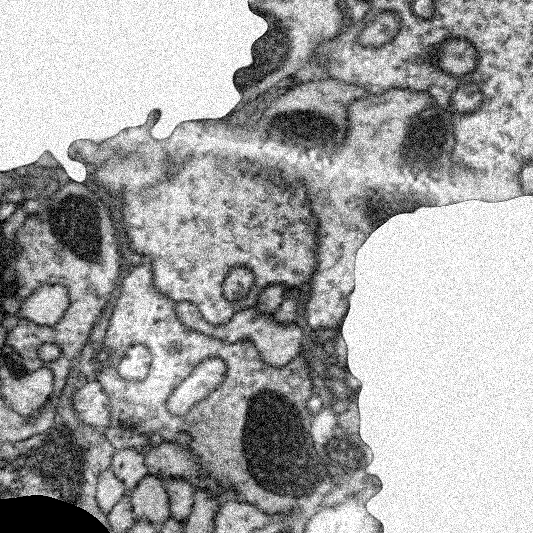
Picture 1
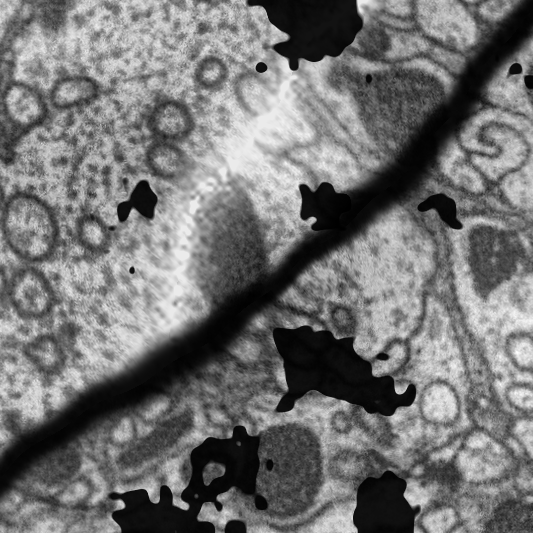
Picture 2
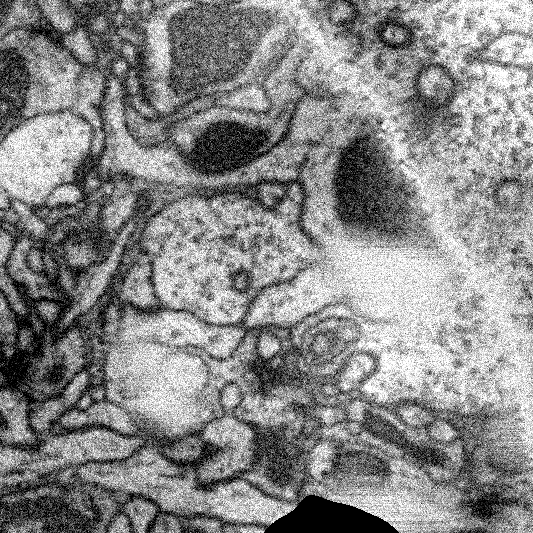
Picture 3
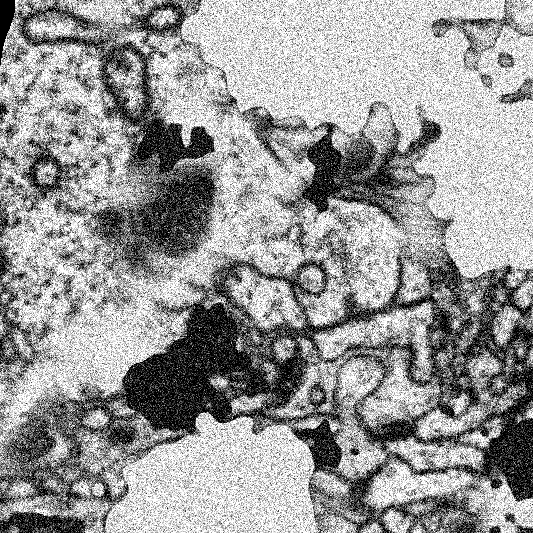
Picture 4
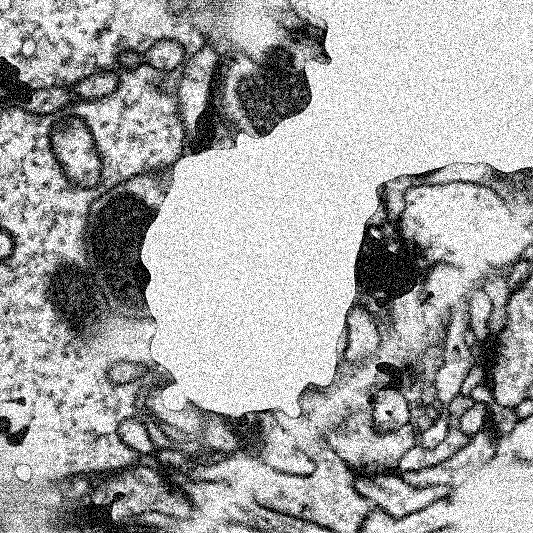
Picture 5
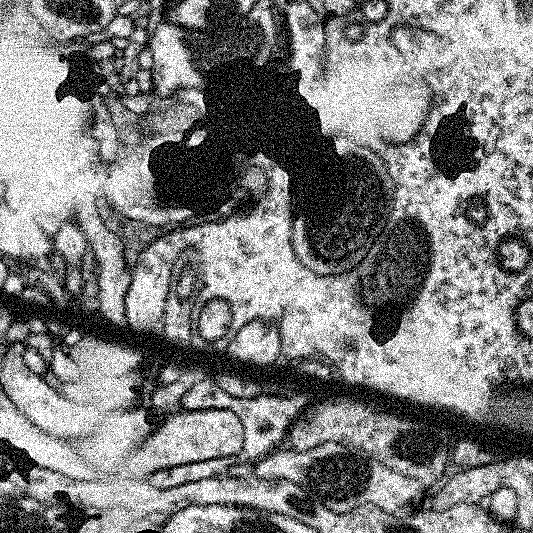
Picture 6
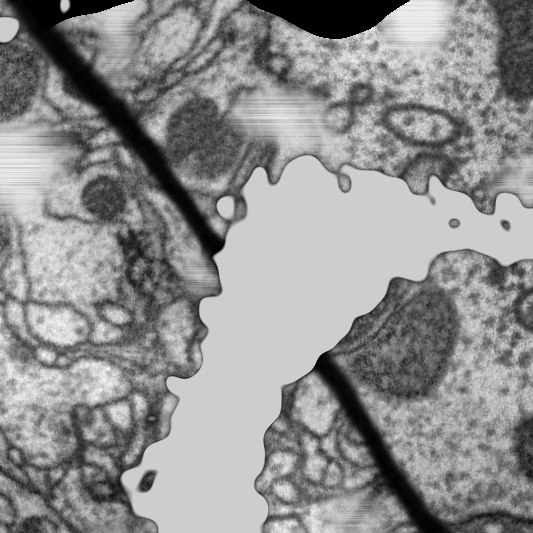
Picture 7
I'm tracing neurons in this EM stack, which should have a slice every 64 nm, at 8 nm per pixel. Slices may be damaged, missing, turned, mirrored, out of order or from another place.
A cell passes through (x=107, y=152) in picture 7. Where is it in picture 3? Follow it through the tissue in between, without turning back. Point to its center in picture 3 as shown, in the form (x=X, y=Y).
(x=77, y=43)

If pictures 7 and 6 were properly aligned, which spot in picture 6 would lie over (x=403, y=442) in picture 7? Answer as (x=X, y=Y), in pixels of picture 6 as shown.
(x=374, y=379)

